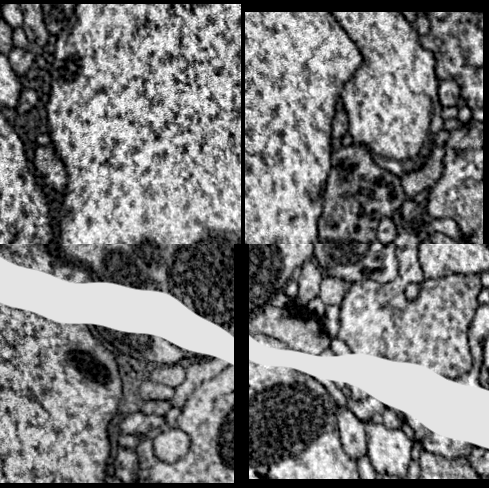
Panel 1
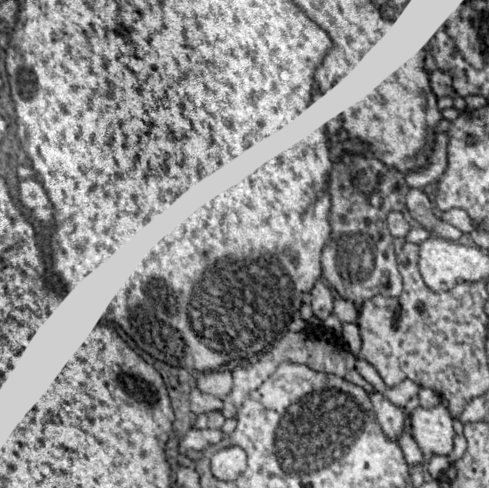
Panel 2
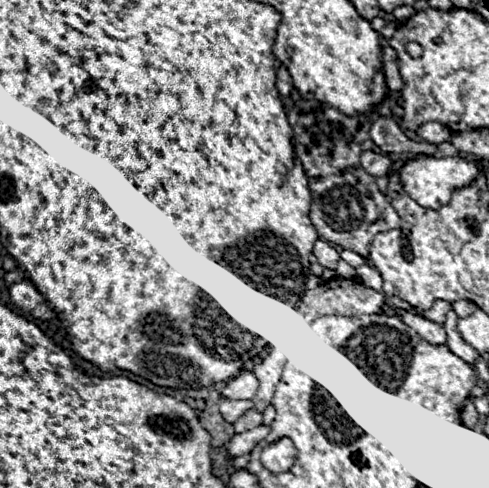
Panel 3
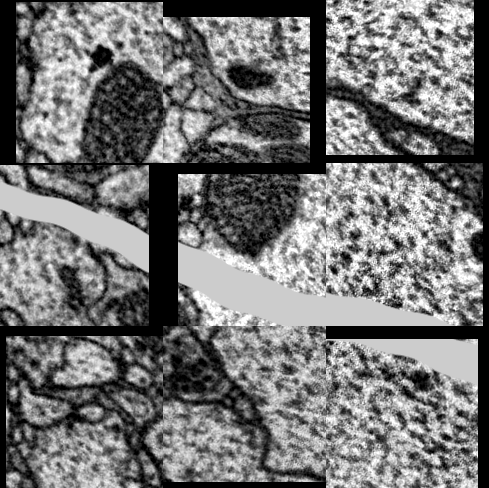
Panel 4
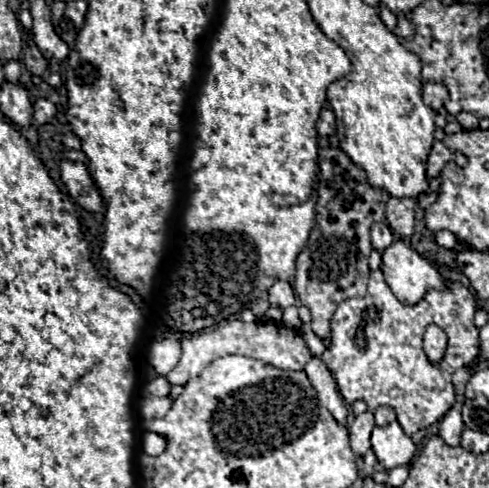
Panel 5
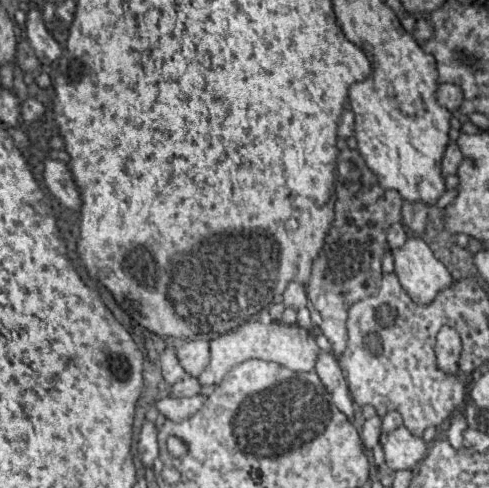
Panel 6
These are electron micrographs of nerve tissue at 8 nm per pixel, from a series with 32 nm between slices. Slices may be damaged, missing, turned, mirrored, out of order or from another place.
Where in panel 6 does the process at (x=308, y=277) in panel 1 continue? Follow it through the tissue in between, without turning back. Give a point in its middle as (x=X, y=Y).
(x=295, y=297)

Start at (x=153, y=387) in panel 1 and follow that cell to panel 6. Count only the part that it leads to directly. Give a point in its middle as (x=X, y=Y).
(x=172, y=370)

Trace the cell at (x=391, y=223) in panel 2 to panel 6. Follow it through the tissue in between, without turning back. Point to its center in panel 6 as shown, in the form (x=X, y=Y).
(x=396, y=238)

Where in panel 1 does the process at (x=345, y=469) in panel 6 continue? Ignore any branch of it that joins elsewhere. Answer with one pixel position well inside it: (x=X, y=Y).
(x=274, y=459)

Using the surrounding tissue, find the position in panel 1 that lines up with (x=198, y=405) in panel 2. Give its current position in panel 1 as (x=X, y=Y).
(x=149, y=391)

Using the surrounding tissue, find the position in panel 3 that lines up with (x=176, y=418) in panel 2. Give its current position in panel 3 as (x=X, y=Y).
(x=211, y=438)

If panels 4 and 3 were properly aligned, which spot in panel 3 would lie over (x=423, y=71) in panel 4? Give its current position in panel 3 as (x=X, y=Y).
(x=11, y=364)

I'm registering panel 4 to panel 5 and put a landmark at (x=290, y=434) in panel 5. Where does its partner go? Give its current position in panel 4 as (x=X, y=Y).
(x=93, y=127)

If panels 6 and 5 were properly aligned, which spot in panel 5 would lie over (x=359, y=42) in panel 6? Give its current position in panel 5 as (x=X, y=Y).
(x=337, y=40)

